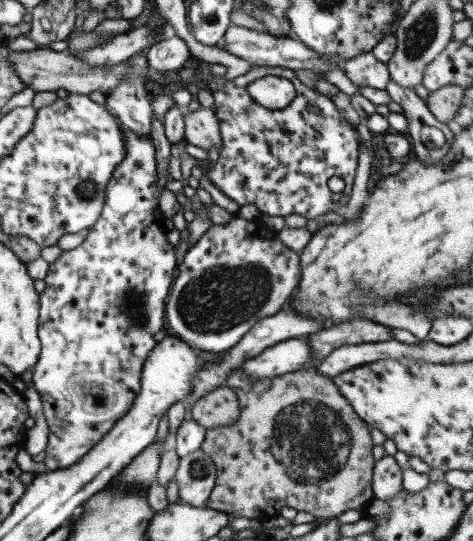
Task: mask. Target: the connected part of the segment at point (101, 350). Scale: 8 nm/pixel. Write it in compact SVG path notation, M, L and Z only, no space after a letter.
M120 124L122 131L122 141L124 141L124 158L118 164L113 176L110 178L109 184L104 190L104 204L100 210L100 216L96 218L96 222L88 229L84 240L80 245L60 254L58 260L54 260L52 264L48 263L48 272L44 277L44 289L38 293L39 316L37 319L37 337L40 341L40 352L36 363L31 370L30 380L34 386L34 390L39 394L40 404L42 406L42 414L44 415L47 427L47 443L44 449L45 456L43 463L48 471L68 468L78 462L91 448L104 436L111 426L120 420L132 406L134 398L138 396L140 390L139 376L144 360L146 360L148 352L156 344L162 333L162 324L165 318L164 307L166 294L169 293L168 288L172 284L172 278L176 272L176 258L174 257L174 247L166 240L165 232L162 230L162 224L156 223L152 217L154 209L158 208L156 195L160 195L160 188L155 184L156 174L154 160L154 150L151 138L146 136L136 136L134 132L126 130Z

